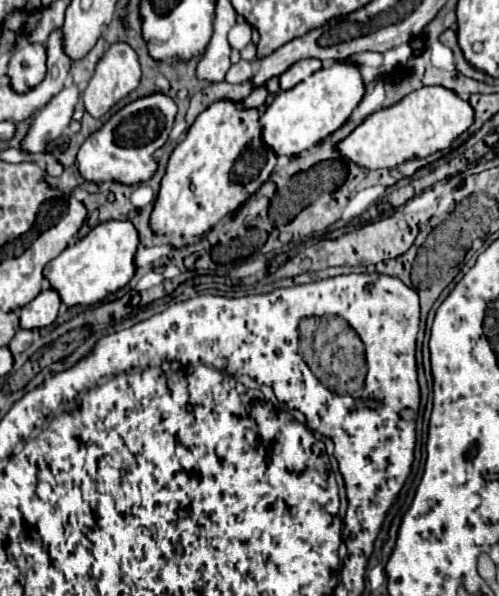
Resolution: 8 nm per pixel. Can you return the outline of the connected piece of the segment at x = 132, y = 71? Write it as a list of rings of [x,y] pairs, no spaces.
[[[117,41],[117,43],[109,45],[109,49],[105,51],[105,55],[99,59],[99,63],[95,67],[95,73],[93,73],[87,89],[83,91],[85,109],[93,117],[101,117],[107,109],[111,109],[119,99],[127,97],[139,85],[139,77],[141,77],[141,69],[139,69],[137,53],[133,51],[133,47],[129,43],[123,43],[123,41]]]

